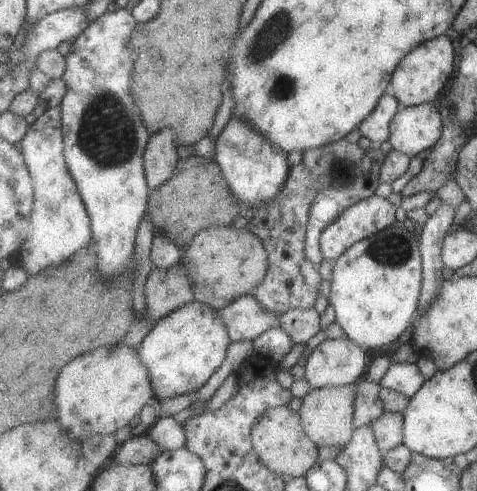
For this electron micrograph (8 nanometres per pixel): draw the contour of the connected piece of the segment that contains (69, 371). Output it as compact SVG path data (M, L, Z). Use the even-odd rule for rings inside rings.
M123 341L80 356L64 368L56 390L58 420L64 422L68 432L78 439L92 438L96 434L115 434L130 426L130 422L156 396L152 372L144 364L140 348L128 346Z

